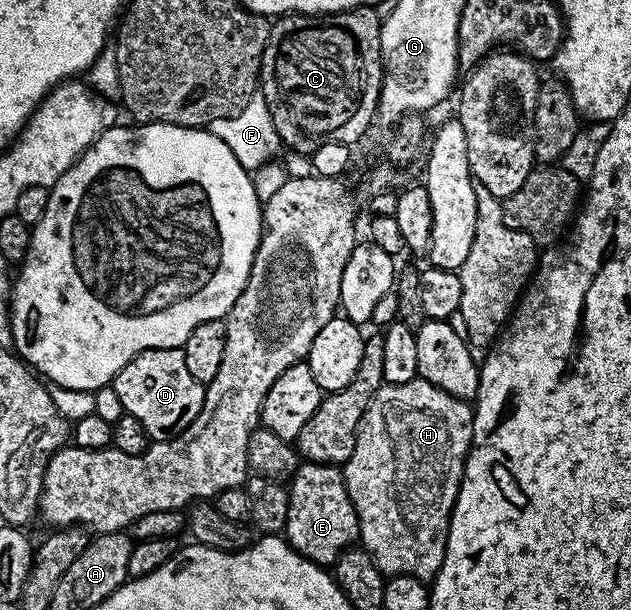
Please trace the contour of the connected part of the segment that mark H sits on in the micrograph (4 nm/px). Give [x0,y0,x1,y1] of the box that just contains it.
[343,377,474,581]

